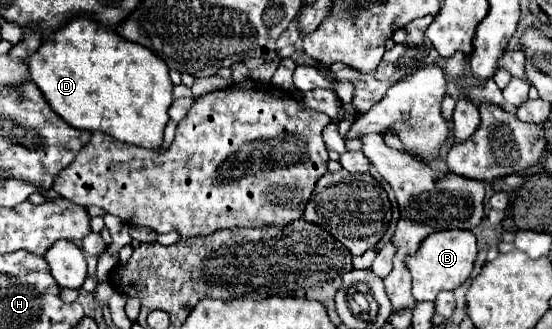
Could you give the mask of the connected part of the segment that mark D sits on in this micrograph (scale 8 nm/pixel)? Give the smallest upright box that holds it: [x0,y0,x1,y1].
[27,16,173,148]

